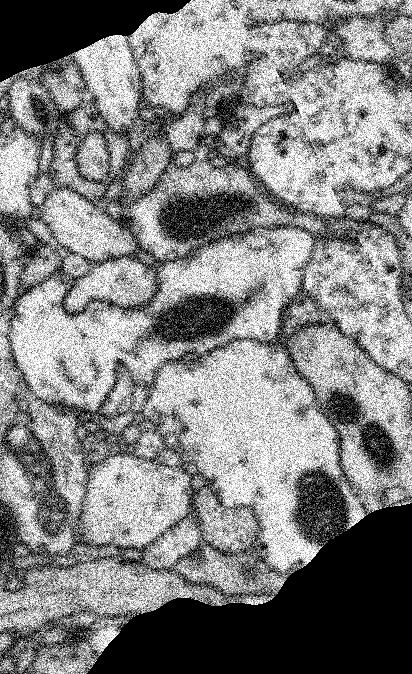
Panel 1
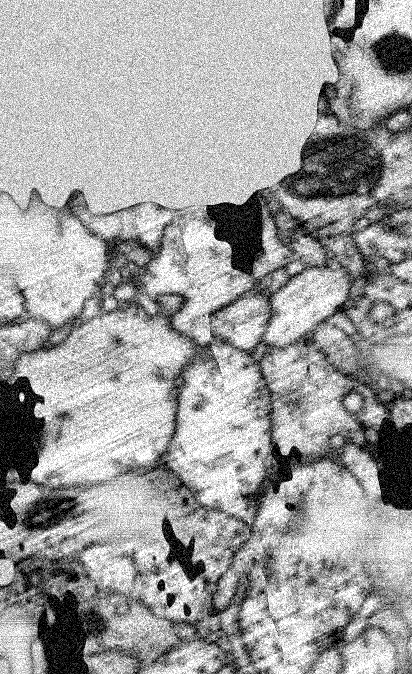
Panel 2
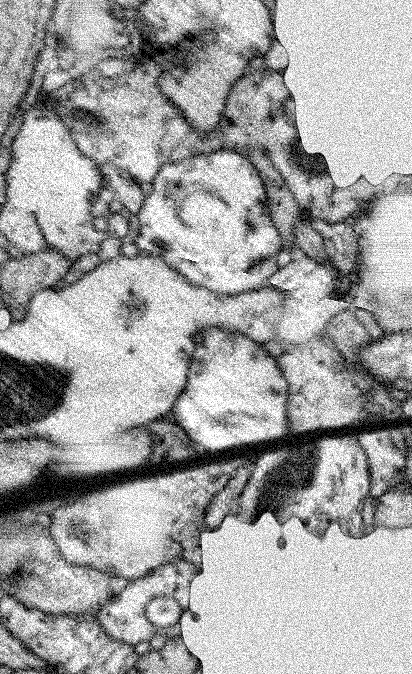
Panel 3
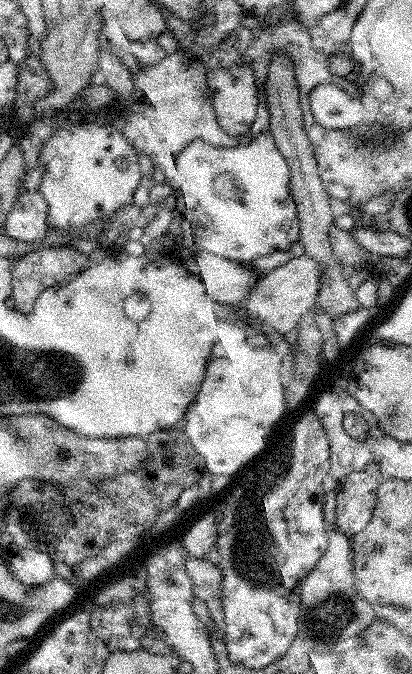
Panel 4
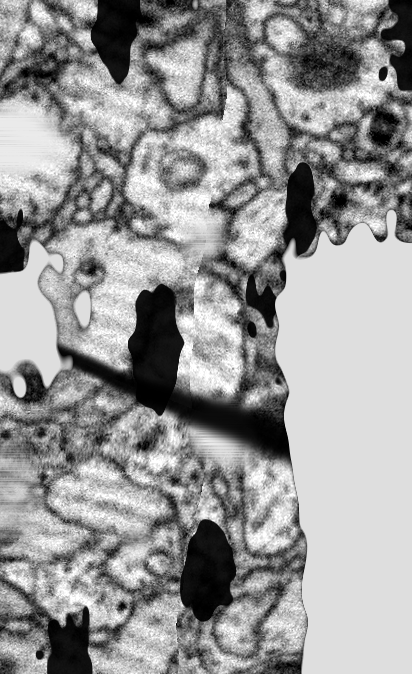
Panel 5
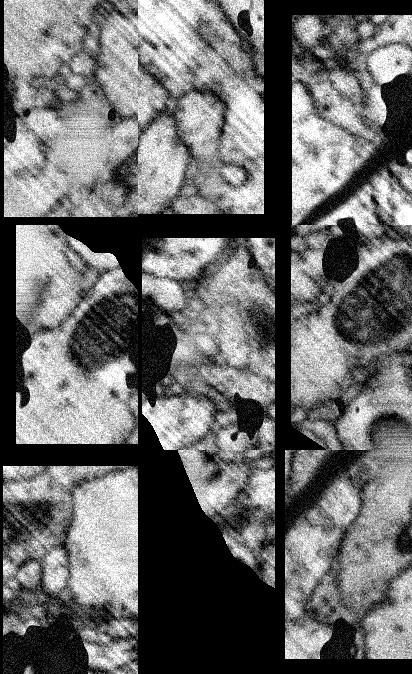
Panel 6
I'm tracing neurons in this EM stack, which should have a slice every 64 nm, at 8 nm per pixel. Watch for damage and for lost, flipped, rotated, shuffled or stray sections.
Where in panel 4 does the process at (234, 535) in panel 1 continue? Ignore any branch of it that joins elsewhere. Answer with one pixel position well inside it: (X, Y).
(36, 272)

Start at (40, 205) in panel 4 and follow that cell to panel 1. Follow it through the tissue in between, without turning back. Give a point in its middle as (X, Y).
(182, 538)

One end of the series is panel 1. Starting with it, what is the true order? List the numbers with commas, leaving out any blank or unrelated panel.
1, 6, 2, 3, 5, 4

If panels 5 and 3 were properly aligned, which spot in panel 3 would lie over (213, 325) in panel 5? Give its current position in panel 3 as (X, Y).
(255, 398)

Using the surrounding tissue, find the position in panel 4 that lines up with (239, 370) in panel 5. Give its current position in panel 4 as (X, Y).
(276, 408)

